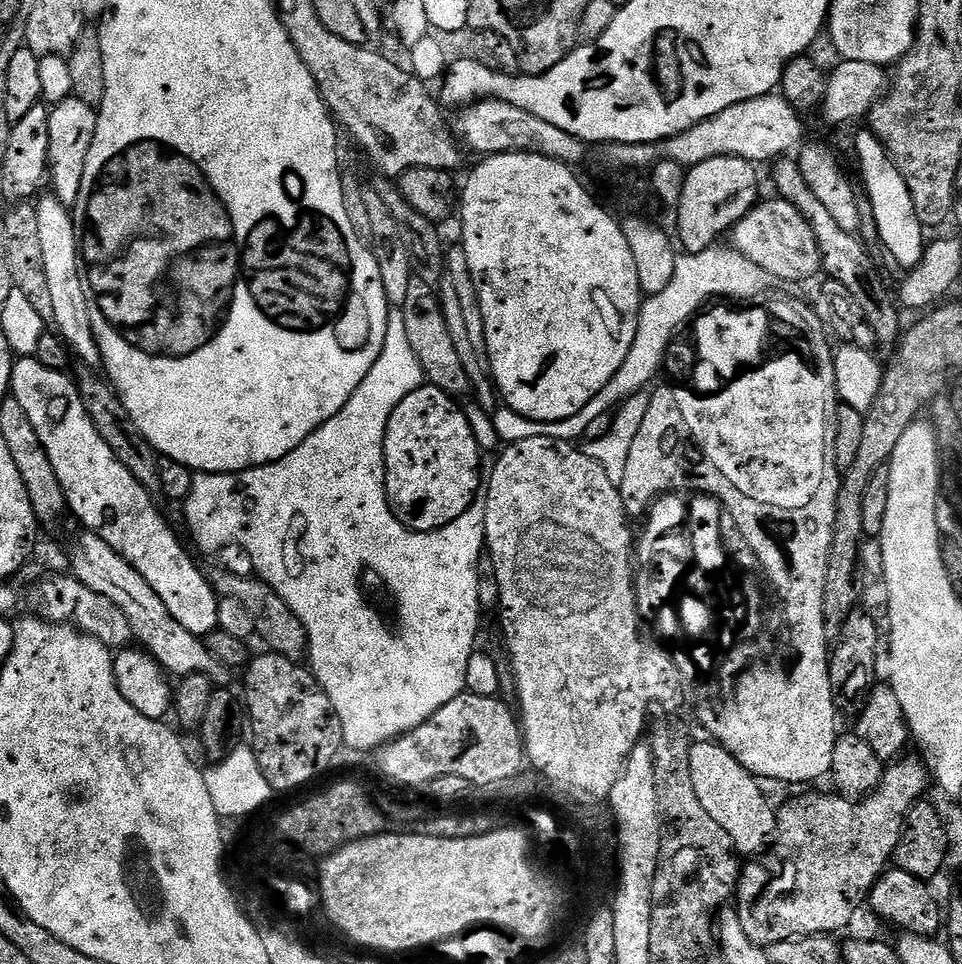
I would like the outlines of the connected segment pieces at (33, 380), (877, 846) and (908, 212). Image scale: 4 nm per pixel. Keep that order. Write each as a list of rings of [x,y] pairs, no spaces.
[[[20,358],[12,365],[12,386],[11,395],[18,402],[22,402],[22,410],[30,417],[34,430],[38,430],[38,438],[42,438],[42,446],[46,446],[46,454],[50,454],[50,466],[54,466],[54,474],[58,474],[58,482],[62,482],[64,497],[68,503],[68,512],[76,515],[84,523],[83,527],[87,531],[93,532],[106,546],[110,546],[146,582],[150,582],[150,590],[166,602],[166,610],[174,614],[174,618],[180,625],[186,626],[190,634],[198,637],[206,637],[216,629],[219,629],[218,606],[220,600],[218,593],[211,579],[204,577],[204,572],[192,561],[190,553],[184,549],[182,541],[176,537],[174,529],[168,525],[168,520],[156,509],[156,504],[152,501],[153,493],[144,488],[114,458],[114,450],[106,446],[102,434],[94,430],[94,422],[90,422],[90,414],[86,414],[86,406],[80,397],[80,389],[75,383],[67,380],[64,372],[55,372],[46,366],[42,366],[35,358]]]
[[[901,758],[889,763],[876,791],[859,802],[839,794],[808,796],[805,800],[796,800],[779,809],[778,843],[765,851],[758,862],[745,863],[740,881],[736,884],[734,907],[740,914],[742,930],[746,930],[746,938],[750,938],[750,942],[767,946],[802,936],[840,934],[855,918],[856,911],[863,904],[865,907],[873,886],[893,863],[896,847],[908,822],[908,812],[930,785],[927,763],[920,758],[908,759]]]
[[[870,130],[863,131],[856,136],[856,160],[860,163],[860,176],[864,179],[863,191],[874,208],[880,244],[904,270],[917,268],[924,257],[926,229],[918,218],[918,210],[914,210],[914,198],[910,198],[906,178],[902,178],[898,166],[894,166],[886,146],[882,146],[882,142]]]

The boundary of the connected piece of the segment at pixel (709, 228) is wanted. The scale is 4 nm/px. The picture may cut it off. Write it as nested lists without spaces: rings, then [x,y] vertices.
[[[719,156],[710,158],[706,162],[698,162],[687,169],[686,187],[682,189],[682,198],[679,204],[675,205],[676,232],[680,235],[679,243],[684,243],[683,251],[691,254],[693,252],[705,252],[707,248],[713,247],[720,235],[731,233],[741,218],[747,212],[756,207],[760,196],[760,176],[756,173],[757,165],[750,160],[743,160],[737,156]]]

